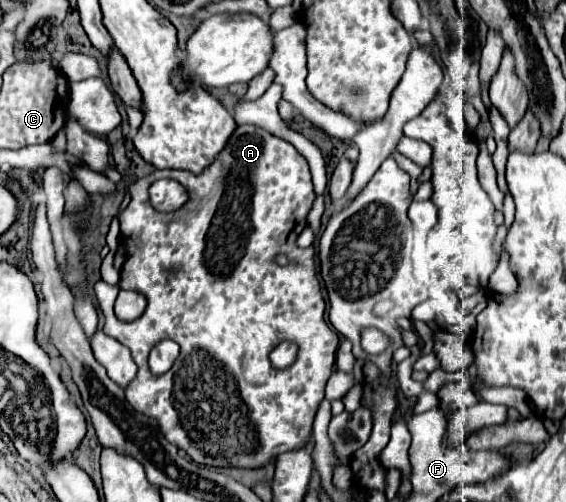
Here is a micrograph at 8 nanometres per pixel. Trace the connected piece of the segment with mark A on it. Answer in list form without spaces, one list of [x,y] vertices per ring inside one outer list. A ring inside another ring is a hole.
[[[238,125],[234,135],[230,137],[226,149],[218,155],[218,159],[202,175],[194,175],[194,173],[188,173],[188,171],[176,171],[176,169],[154,171],[154,173],[134,181],[130,185],[130,195],[132,195],[132,201],[124,209],[124,213],[120,215],[120,233],[122,233],[120,239],[124,241],[124,247],[126,247],[126,261],[124,261],[124,265],[120,269],[120,279],[118,279],[118,283],[114,287],[94,287],[94,295],[96,295],[98,307],[100,307],[100,311],[106,317],[104,333],[114,337],[122,345],[126,345],[132,351],[134,363],[138,365],[138,375],[136,375],[134,383],[130,383],[130,387],[126,389],[128,403],[134,407],[134,411],[156,419],[160,431],[164,433],[164,437],[170,443],[174,443],[178,449],[186,451],[186,455],[194,463],[206,465],[206,467],[212,467],[212,469],[224,469],[224,467],[260,469],[260,467],[266,467],[270,463],[270,459],[278,457],[280,453],[304,449],[308,445],[310,437],[312,437],[312,423],[314,423],[316,411],[320,407],[320,401],[324,399],[324,387],[326,387],[328,377],[332,375],[334,361],[336,361],[336,349],[338,349],[338,343],[340,343],[340,339],[334,333],[334,329],[330,329],[330,325],[324,321],[326,303],[321,293],[321,285],[316,279],[316,271],[314,271],[316,251],[313,246],[302,249],[296,245],[298,235],[306,227],[306,215],[308,215],[308,211],[312,207],[312,201],[316,197],[314,189],[312,189],[312,177],[310,177],[310,169],[308,169],[306,159],[296,151],[296,147],[292,143],[268,133],[266,129],[256,127],[256,125]],[[164,177],[176,179],[190,193],[188,203],[180,211],[160,213],[148,201],[148,187],[154,181],[164,179]],[[278,253],[284,253],[290,259],[290,263],[286,267],[280,267],[280,265],[276,265],[272,261]],[[120,289],[140,291],[148,299],[146,311],[138,319],[134,319],[130,323],[124,323],[120,319],[116,319],[116,315],[114,315],[114,301],[116,301],[116,295],[118,295]],[[164,339],[176,341],[180,345],[180,355],[178,355],[178,359],[174,361],[174,365],[172,365],[172,369],[168,373],[164,373],[160,377],[154,377],[150,373],[150,369],[148,369],[148,355],[150,355],[150,349],[158,341],[164,341]],[[282,341],[292,341],[292,343],[298,345],[296,361],[292,363],[292,367],[286,367],[284,371],[272,367],[270,357],[268,357],[270,351]]]

